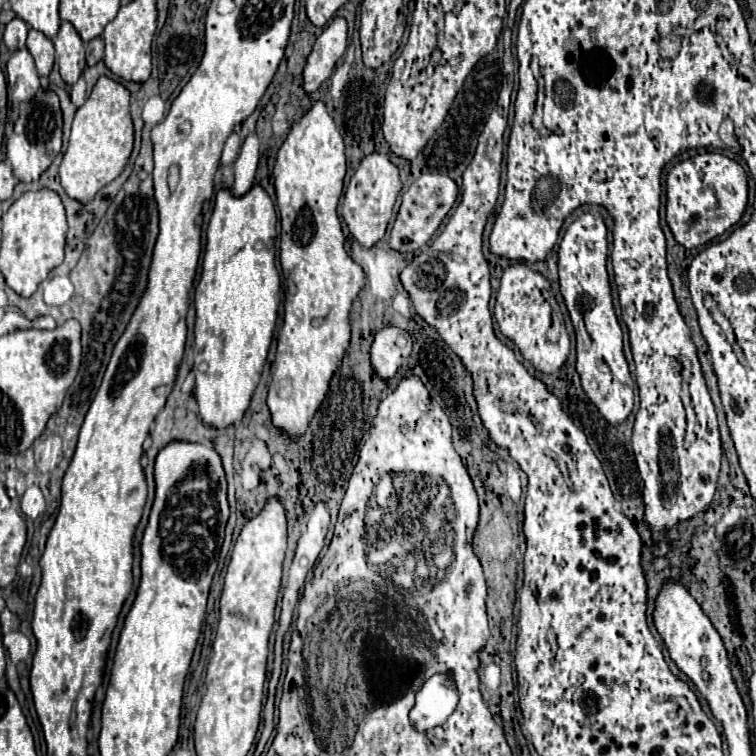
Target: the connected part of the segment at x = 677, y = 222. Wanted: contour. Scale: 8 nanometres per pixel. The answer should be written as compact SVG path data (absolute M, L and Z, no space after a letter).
M704 152L678 162L666 176L666 222L678 244L698 248L732 228L748 202L748 178L744 168L718 152Z

